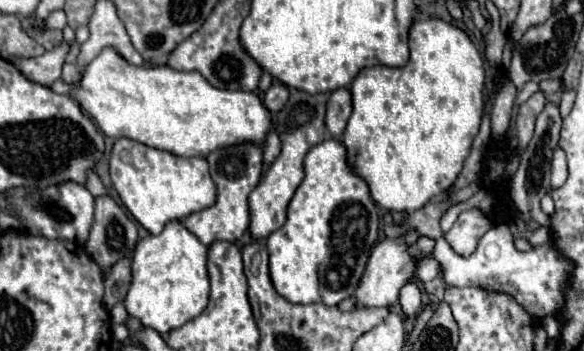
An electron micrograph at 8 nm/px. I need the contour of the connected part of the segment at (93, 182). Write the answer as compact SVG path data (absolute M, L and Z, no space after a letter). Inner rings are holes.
M88 172L86 188L90 190L90 194L92 194L92 196L106 196L106 188L102 186L102 182L100 182L98 174L94 174L94 172Z

